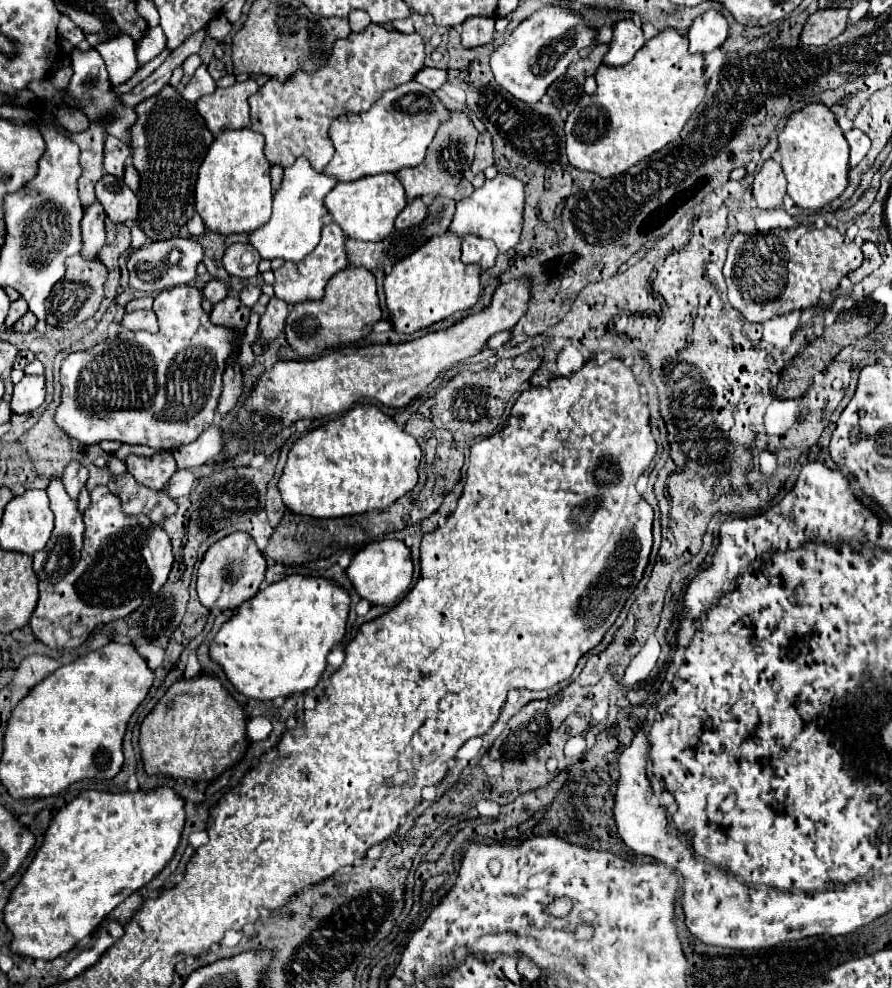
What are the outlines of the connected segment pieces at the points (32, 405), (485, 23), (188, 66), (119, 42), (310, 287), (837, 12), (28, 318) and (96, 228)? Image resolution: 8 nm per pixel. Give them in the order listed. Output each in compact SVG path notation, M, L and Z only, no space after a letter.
M25 376L15 384L11 410L15 414L27 414L37 410L45 402L45 376Z
M481 16L465 20L463 32L461 32L461 44L465 48L477 48L477 46L489 44L493 40L493 32L495 32L493 24L495 24L495 20L481 18Z
M193 54L193 56L189 56L185 62L183 62L183 70L185 70L185 76L183 76L183 84L187 84L189 80L191 80L191 76L193 76L193 72L197 70L201 66L201 60L199 60L199 56L197 54Z
M121 34L115 40L98 44L95 49L107 64L109 82L113 86L127 82L139 68L135 56L135 44L127 34Z
M329 222L321 232L319 246L309 256L305 256L303 262L297 262L297 264L285 262L281 268L273 270L275 272L275 282L273 282L275 296L285 300L291 306L295 306L299 302L307 302L307 300L321 300L325 294L325 284L329 282L329 278L343 268L347 268L345 234L335 222Z
M827 8L813 12L805 22L801 42L813 46L823 46L831 42L847 28L847 14L849 14L847 8Z
M27 312L23 318L19 318L19 320L15 322L13 330L15 330L15 332L29 332L29 330L35 328L35 324L37 324L35 314L33 314L33 312Z
M93 202L89 208L85 208L85 216L81 220L81 232L83 232L83 250L81 254L85 258L95 258L105 244L105 210L99 202Z

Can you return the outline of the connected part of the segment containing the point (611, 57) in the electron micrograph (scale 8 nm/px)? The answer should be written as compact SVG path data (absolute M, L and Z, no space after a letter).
M623 18L613 28L613 40L607 56L603 58L605 64L621 66L633 60L635 52L645 44L645 34L639 24L635 24L631 18Z

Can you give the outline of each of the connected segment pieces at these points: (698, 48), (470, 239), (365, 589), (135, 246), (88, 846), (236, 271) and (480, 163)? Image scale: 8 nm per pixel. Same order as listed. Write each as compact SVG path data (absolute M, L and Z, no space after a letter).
M711 8L705 14L701 14L697 20L693 20L691 28L689 28L689 52L711 52L715 48L719 48L725 40L727 40L727 32L729 32L729 24L725 20L725 16Z
M463 236L463 256L465 264L481 264L481 268L493 266L497 258L497 246L493 240L483 240L479 236Z
M377 540L367 546L363 546L351 560L347 568L347 576L353 582L355 590L361 598L369 600L371 604L385 604L393 606L397 600L409 592L409 586L413 582L413 558L411 550L405 546L403 540Z
M137 222L134 223L134 226L131 229L131 235L132 235L131 247L133 252L140 249L147 243L147 236L141 230L141 228L139 228Z
M169 786L119 794L99 790L79 794L55 814L45 832L43 846L37 850L31 866L11 892L5 906L5 924L13 932L13 942L9 946L11 952L29 958L53 960L69 952L77 942L89 938L111 910L115 910L127 896L143 888L165 868L181 840L183 826L185 800Z
M231 244L223 256L225 270L237 278L257 276L259 262L261 256L257 256L257 250L251 244Z
M481 132L477 138L477 150L475 150L475 160L471 164L471 172L483 172L487 166L493 164L493 146L491 146L491 136L487 132Z

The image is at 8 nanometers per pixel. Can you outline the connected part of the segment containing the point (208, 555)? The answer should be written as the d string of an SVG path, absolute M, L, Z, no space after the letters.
M235 532L215 542L203 556L197 572L197 592L203 606L211 608L237 608L253 598L265 578L265 558L247 532Z

